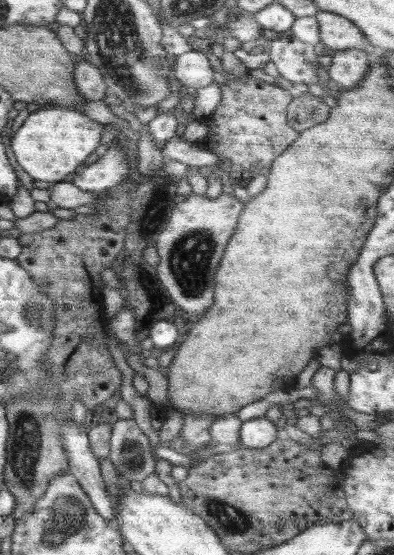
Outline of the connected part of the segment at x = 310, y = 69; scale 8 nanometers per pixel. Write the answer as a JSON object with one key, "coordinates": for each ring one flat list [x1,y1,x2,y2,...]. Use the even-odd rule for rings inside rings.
{"coordinates":[[286,33,272,42,269,55,278,72,294,85,303,82,309,86,318,81,314,45,298,41]]}

